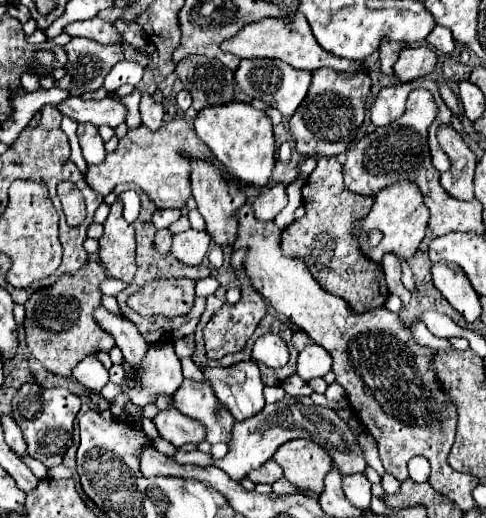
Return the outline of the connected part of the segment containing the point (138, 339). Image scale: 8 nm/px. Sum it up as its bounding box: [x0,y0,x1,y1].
[94,307,148,365]

